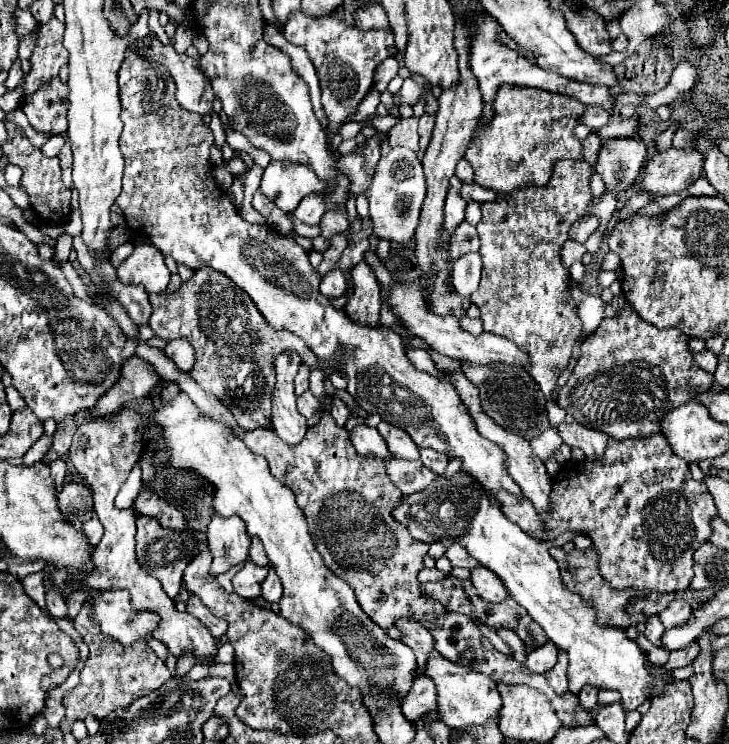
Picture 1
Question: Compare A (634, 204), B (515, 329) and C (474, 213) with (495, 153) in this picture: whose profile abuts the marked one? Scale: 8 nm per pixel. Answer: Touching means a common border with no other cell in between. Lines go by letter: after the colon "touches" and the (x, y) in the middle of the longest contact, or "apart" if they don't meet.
A: apart
B: touches (548, 178)
C: apart

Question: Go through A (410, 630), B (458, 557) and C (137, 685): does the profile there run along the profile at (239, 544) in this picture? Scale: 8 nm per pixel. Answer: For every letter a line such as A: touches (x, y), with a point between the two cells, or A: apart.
A: apart
B: apart
C: apart

